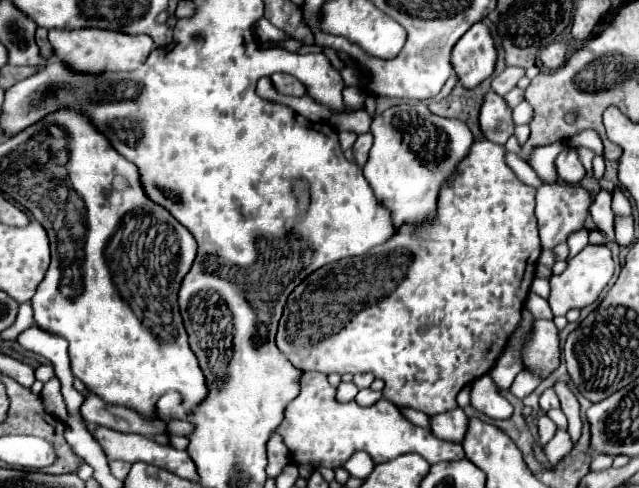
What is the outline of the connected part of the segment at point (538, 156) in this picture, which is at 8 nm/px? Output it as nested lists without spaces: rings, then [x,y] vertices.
[[[554,143],[548,147],[538,147],[534,153],[530,153],[530,167],[538,173],[538,177],[546,183],[556,181],[556,169],[554,169],[554,159],[556,155],[564,149],[564,143]]]

